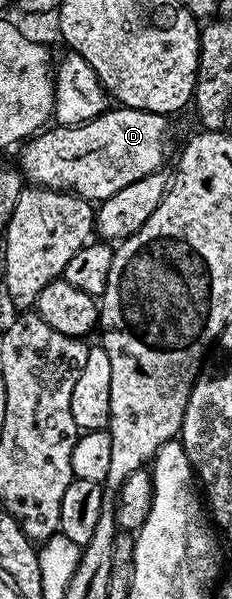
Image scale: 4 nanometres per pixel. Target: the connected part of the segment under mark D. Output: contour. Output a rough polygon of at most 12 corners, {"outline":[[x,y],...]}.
{"outline":[[108,107],[18,150],[32,186],[98,203],[164,168],[162,113]]}

